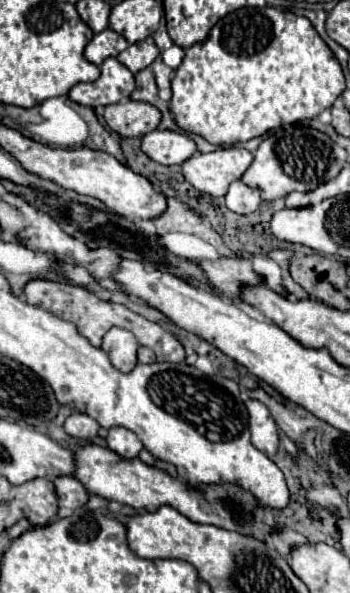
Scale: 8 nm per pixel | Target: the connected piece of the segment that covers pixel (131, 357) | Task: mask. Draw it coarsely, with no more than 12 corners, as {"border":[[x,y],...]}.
{"border":[[121,327],[105,333],[101,349],[119,371],[137,363],[137,339]]}

